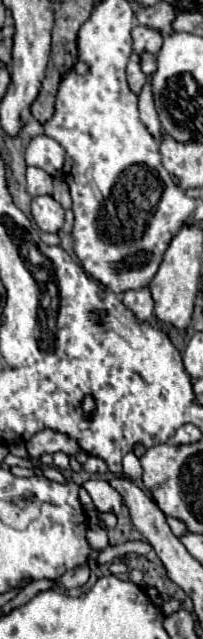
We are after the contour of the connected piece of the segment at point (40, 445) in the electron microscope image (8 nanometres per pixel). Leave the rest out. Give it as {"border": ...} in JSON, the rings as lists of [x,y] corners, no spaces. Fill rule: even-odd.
{"border":[[[42,430],[30,438],[30,442],[26,444],[26,450],[30,458],[38,460],[42,454],[56,454],[56,452],[74,456],[80,452],[80,444],[66,434],[60,434],[54,430]]]}

